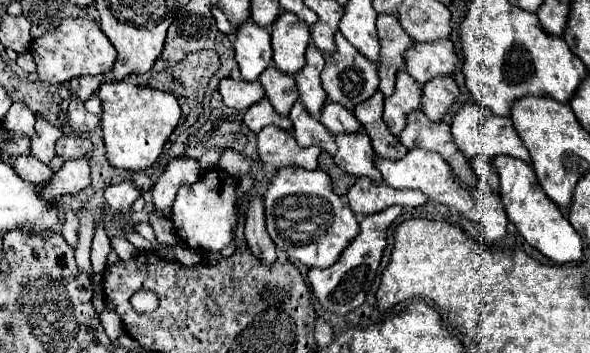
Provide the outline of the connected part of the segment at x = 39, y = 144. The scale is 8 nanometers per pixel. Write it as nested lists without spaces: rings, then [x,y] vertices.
[[[37,117],[37,123],[35,123],[35,135],[31,137],[31,153],[43,161],[43,163],[49,163],[55,155],[55,143],[57,139],[63,135],[61,129],[53,127],[51,123],[45,123],[45,119]]]

